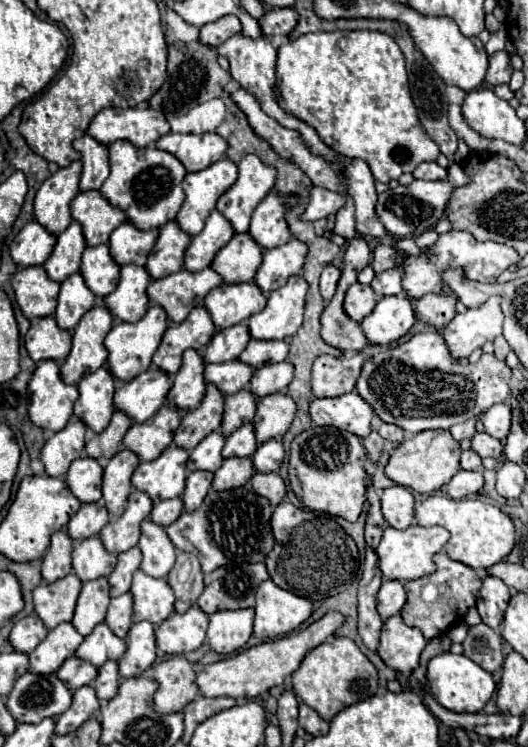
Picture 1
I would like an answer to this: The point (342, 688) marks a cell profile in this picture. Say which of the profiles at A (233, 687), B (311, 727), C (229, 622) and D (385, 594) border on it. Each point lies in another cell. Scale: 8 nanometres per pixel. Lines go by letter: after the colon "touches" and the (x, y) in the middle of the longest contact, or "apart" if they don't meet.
A: touches (307, 653)
B: touches (315, 710)
C: apart
D: apart

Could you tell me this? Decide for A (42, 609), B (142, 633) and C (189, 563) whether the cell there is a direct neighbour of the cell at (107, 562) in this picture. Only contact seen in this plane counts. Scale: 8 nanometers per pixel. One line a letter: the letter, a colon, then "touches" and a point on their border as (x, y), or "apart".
A: touches (78, 576)
B: apart
C: apart

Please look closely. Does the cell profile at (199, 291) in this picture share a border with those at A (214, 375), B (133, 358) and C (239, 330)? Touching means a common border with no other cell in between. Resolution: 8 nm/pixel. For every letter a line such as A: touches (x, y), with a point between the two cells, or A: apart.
A: apart
B: touches (163, 310)
C: apart

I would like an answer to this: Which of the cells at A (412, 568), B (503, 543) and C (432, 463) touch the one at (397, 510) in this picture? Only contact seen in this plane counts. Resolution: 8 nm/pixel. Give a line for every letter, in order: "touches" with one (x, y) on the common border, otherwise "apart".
A: touches (400, 528)
B: touches (414, 512)
C: touches (406, 487)

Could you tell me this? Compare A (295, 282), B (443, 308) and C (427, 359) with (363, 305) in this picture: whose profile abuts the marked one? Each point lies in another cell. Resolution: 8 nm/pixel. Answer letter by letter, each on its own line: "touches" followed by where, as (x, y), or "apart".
A: apart
B: apart
C: apart

